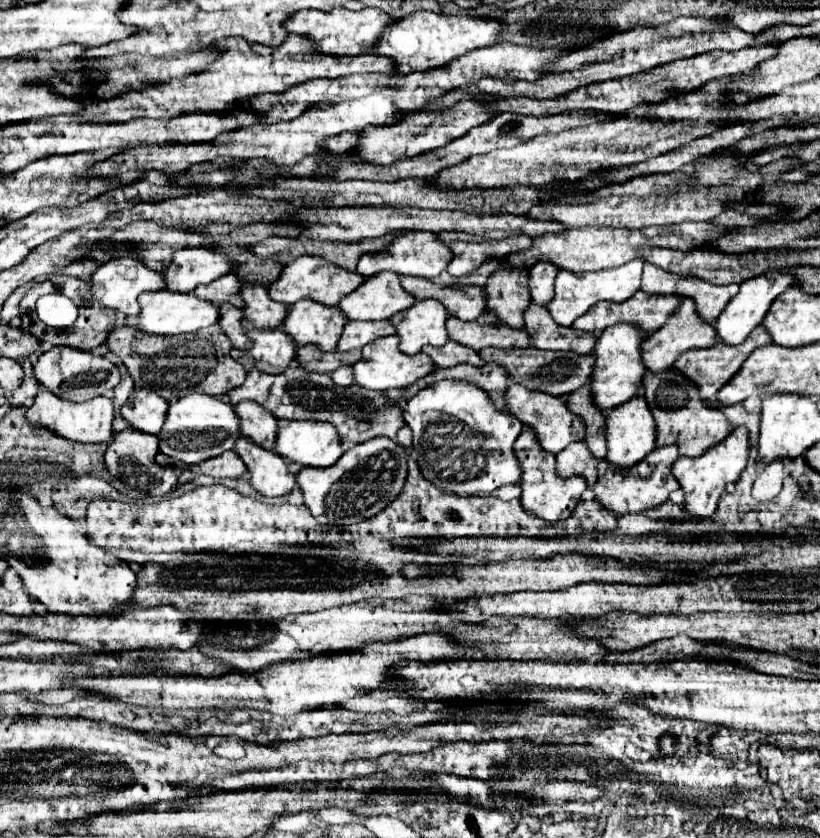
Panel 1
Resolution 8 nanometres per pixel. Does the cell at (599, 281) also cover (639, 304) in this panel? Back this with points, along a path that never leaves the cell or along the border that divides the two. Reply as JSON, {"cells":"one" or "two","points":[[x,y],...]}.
{"cells":"two","points":[[571,327],[576,319],[587,314],[598,303],[627,302],[628,299],[631,299],[636,294],[636,291],[640,290]]}

